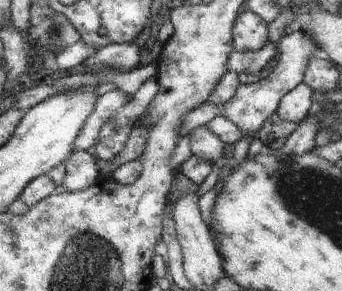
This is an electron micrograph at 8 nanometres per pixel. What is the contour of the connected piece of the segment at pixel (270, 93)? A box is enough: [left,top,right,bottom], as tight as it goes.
[182,29,324,139]

